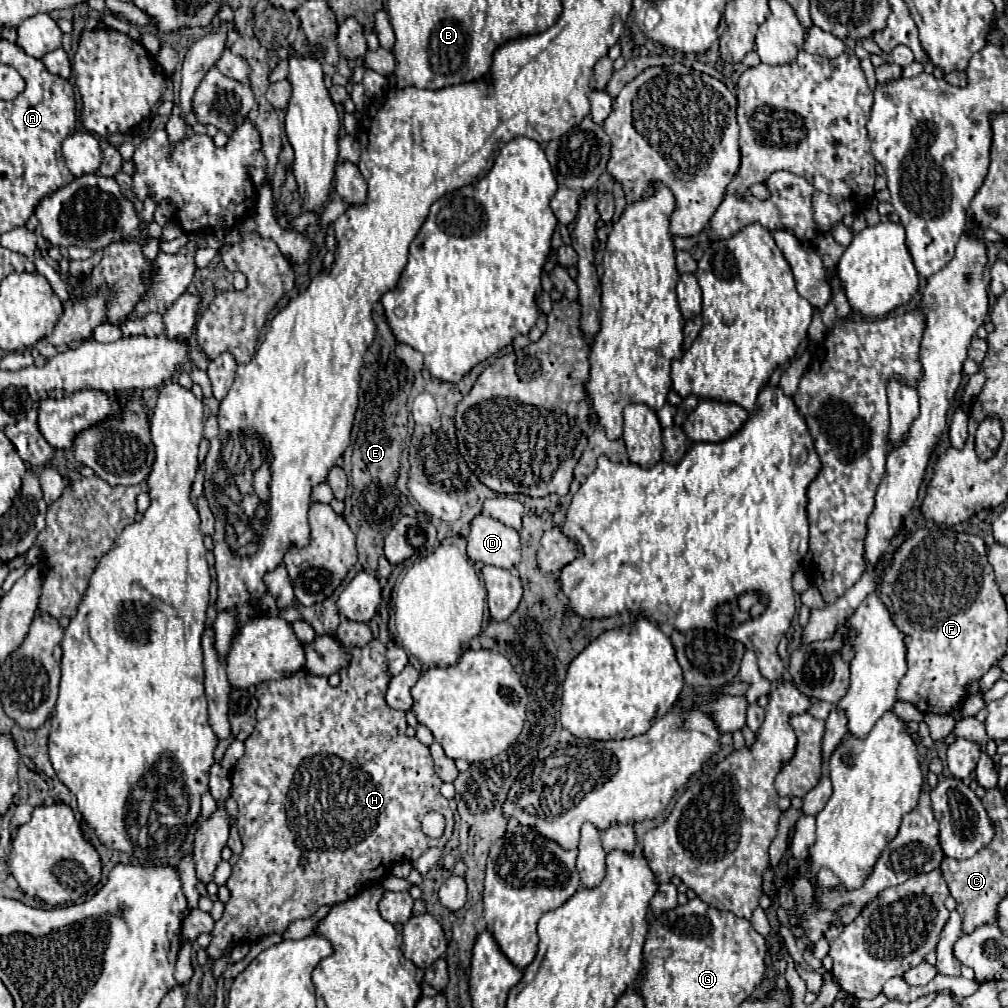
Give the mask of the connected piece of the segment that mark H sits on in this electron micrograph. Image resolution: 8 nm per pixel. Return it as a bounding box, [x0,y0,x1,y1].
[207,640,453,958]

